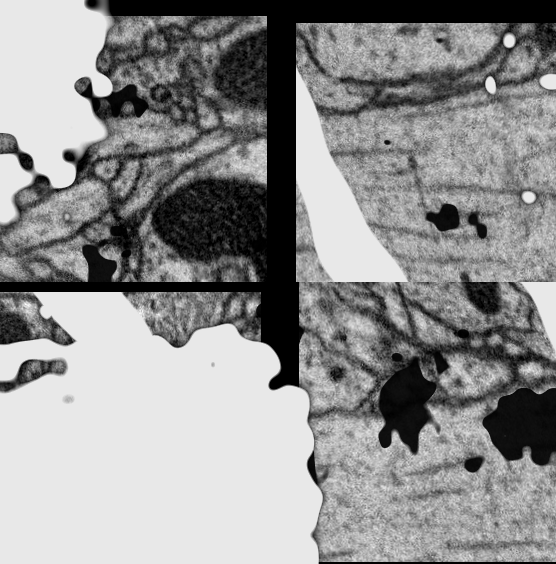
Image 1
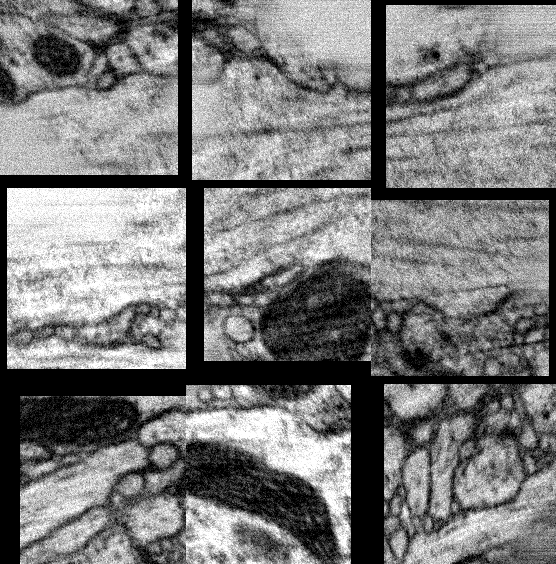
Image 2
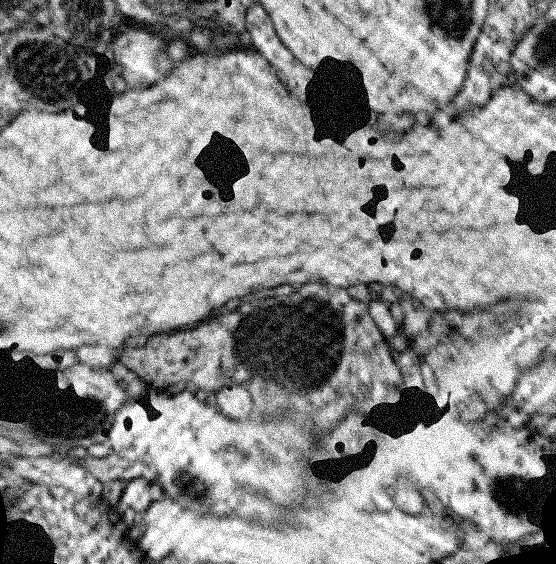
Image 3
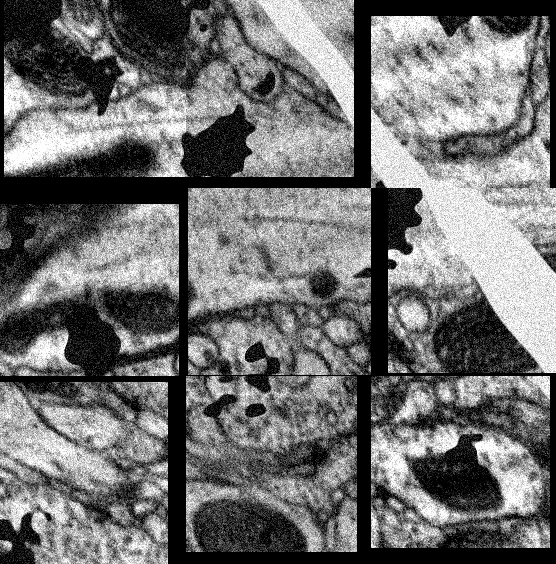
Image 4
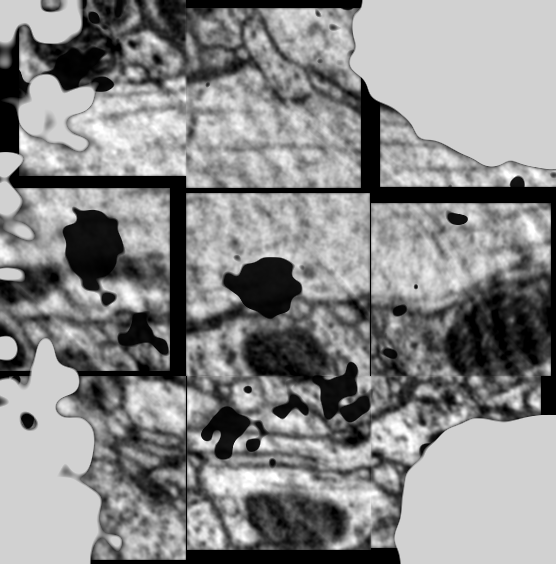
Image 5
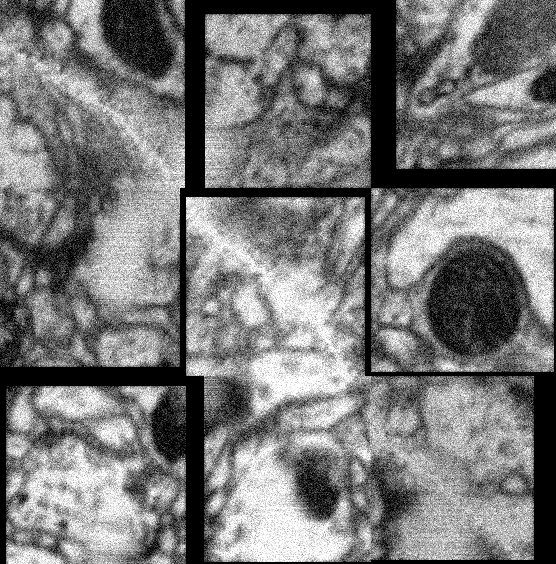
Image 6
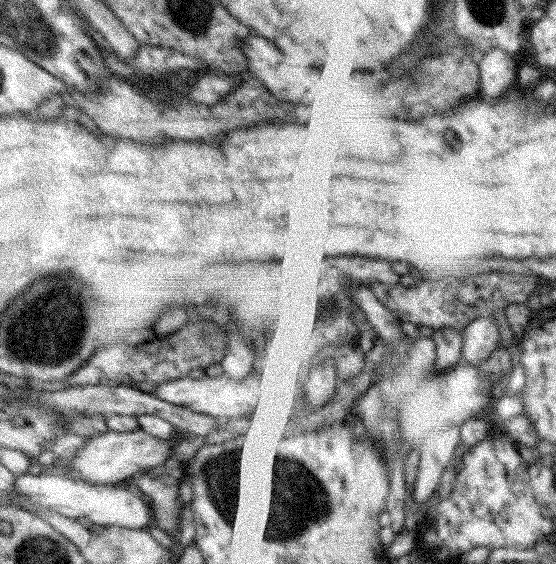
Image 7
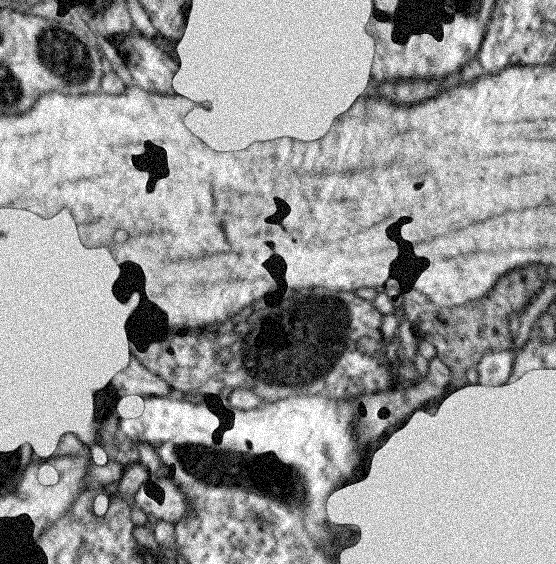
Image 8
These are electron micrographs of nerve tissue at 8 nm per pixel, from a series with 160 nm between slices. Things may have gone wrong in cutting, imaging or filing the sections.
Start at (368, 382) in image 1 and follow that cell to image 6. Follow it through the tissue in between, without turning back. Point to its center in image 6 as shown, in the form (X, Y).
(533, 90)

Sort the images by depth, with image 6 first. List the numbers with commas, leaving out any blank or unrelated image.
6, 7, 1, 2, 8, 3, 5, 4

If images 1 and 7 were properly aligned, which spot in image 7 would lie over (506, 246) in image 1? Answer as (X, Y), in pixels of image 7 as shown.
(501, 244)

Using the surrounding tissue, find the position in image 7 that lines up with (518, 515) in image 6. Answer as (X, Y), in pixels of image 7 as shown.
(9, 498)

